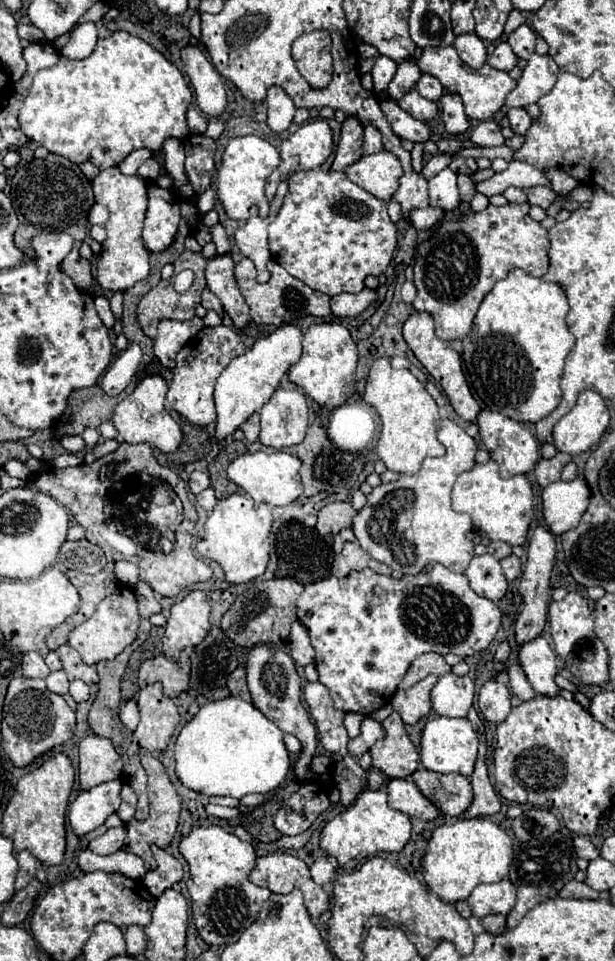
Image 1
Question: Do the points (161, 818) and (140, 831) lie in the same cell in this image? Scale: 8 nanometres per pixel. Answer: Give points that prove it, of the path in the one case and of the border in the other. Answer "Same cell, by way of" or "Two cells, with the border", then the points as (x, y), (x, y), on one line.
Same cell, by way of (153, 823)

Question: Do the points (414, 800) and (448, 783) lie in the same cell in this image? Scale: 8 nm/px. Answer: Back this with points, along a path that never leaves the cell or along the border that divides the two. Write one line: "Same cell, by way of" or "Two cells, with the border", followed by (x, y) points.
Two cells, with the border (411, 778), (421, 791), (421, 794), (437, 807), (441, 816)

